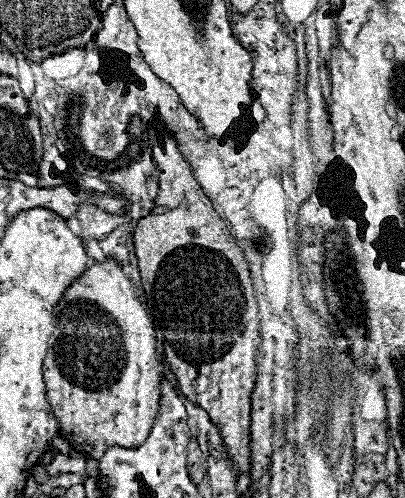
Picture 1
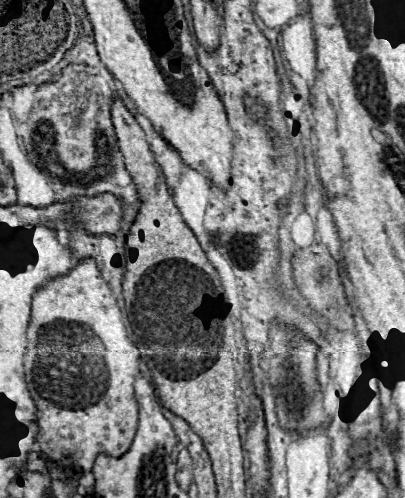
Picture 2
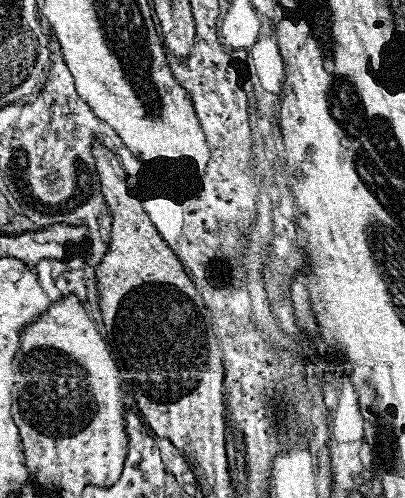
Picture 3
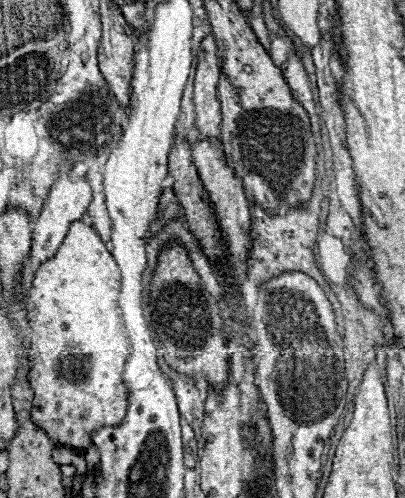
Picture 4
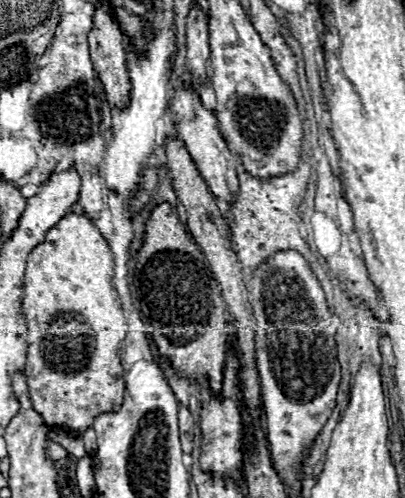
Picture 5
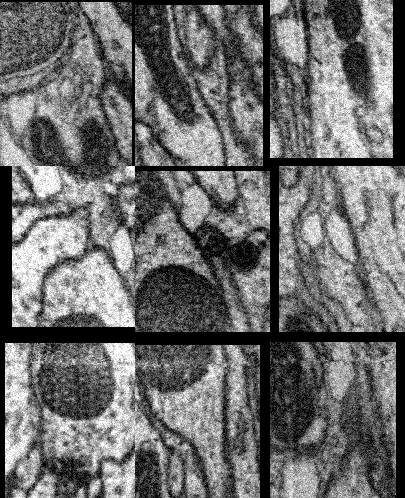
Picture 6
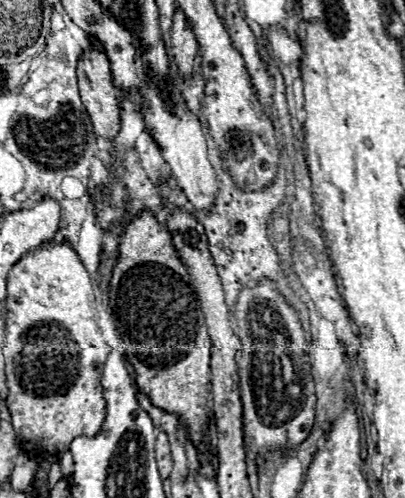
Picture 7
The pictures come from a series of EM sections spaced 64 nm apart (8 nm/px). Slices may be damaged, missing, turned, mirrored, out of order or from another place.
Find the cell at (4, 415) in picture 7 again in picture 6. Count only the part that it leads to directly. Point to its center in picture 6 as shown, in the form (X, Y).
(28, 472)

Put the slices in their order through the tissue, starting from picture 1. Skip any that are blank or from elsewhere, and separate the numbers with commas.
1, 3, 2, 6, 7, 5, 4

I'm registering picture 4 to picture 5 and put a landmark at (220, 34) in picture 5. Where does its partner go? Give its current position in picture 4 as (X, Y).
(231, 57)

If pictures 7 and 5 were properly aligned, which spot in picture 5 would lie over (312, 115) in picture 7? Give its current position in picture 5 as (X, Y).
(327, 94)

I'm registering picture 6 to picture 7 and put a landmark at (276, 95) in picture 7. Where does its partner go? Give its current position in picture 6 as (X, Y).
(288, 90)

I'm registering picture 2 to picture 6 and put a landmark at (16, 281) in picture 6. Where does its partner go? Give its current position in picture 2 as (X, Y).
(5, 287)

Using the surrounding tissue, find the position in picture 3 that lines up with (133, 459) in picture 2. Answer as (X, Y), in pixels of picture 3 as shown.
(123, 484)

